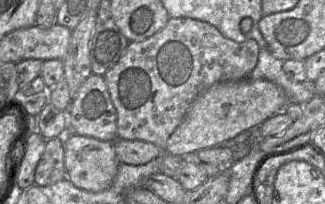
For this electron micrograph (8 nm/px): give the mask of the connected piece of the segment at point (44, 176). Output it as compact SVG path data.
M54 137L46 141L44 153L35 170L34 184L48 186L64 178L66 178L66 170L63 138Z

